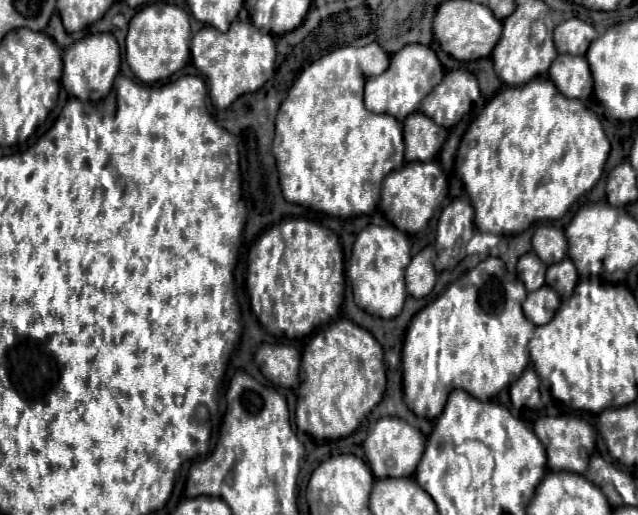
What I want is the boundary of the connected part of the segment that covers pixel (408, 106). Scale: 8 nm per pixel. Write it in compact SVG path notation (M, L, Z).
M405 45L401 51L393 53L391 65L385 73L371 77L365 85L365 107L373 113L389 113L403 121L407 115L415 113L421 99L443 79L443 67L437 61L435 51L425 45Z

